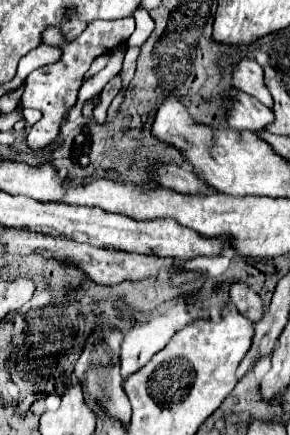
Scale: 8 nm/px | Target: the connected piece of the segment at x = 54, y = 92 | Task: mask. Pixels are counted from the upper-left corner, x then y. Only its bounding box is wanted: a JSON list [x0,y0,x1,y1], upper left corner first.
[21,18,135,150]

